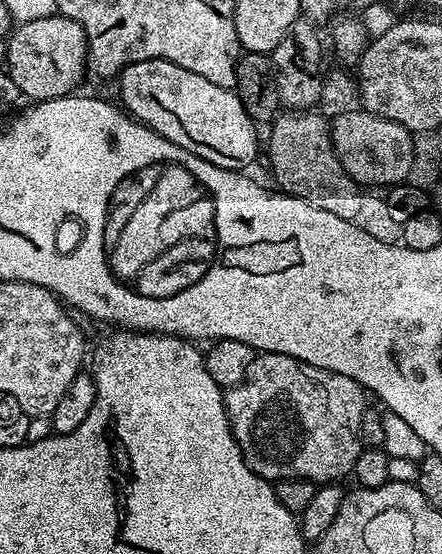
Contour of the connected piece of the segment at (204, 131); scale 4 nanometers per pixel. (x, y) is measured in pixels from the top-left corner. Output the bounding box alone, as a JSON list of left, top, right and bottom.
[116,60,259,170]

